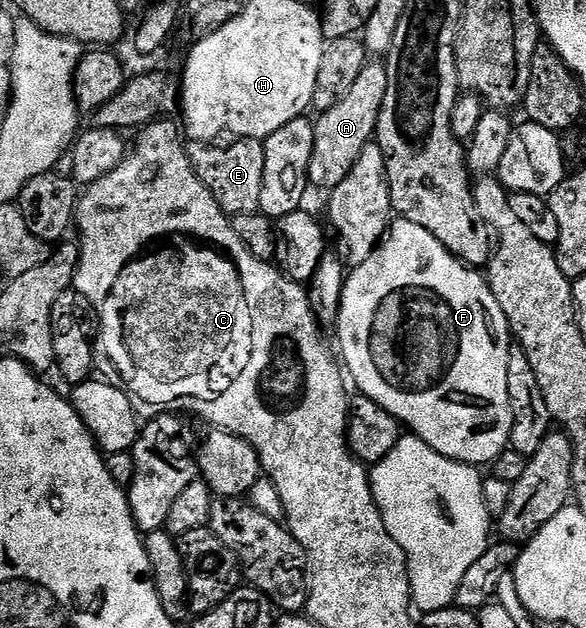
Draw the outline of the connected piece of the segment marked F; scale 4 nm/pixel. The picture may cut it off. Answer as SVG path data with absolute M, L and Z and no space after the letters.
M400 217L397 220L390 223L390 229L386 233L386 237L382 239L382 242L376 247L373 253L369 256L367 260L360 266L354 267L347 274L347 283L343 286L343 299L339 305L339 321L337 323L337 331L339 330L339 346L343 349L343 358L341 354L341 362L345 367L346 373L349 375L350 381L353 383L355 381L355 386L360 395L364 398L371 398L377 404L381 404L383 408L390 412L395 418L399 419L400 423L404 427L407 426L412 435L421 439L422 442L428 442L429 445L434 448L438 454L444 454L447 458L453 459L455 462L466 462L469 466L474 466L476 468L483 468L483 465L494 463L496 458L501 456L503 450L508 449L511 444L511 433L513 432L513 426L515 424L515 409L511 406L511 389L509 388L509 376L513 372L513 366L511 366L511 342L513 344L513 335L511 332L511 323L508 322L505 312L501 308L501 304L497 304L497 296L493 296L491 291L491 285L487 283L486 277L478 269L472 268L466 262L457 258L446 246L443 245L443 242L437 238L437 236L430 233L416 222L410 222L408 218Z

